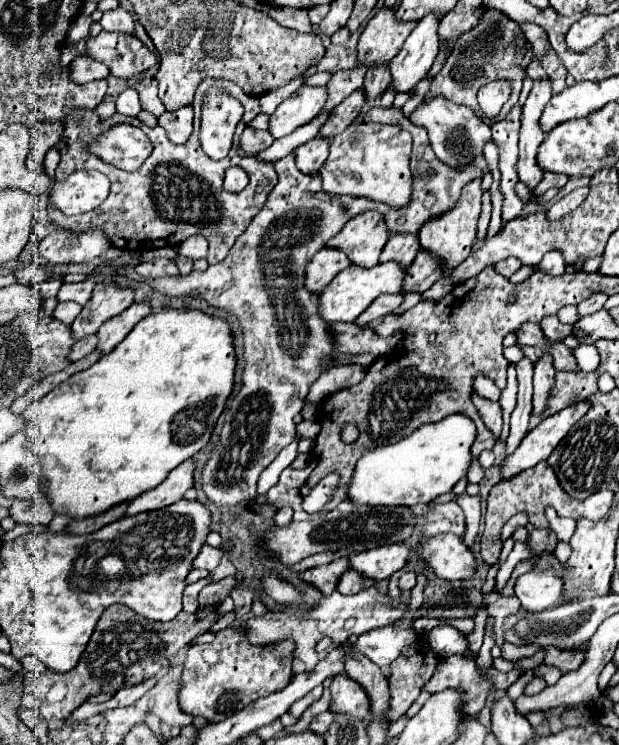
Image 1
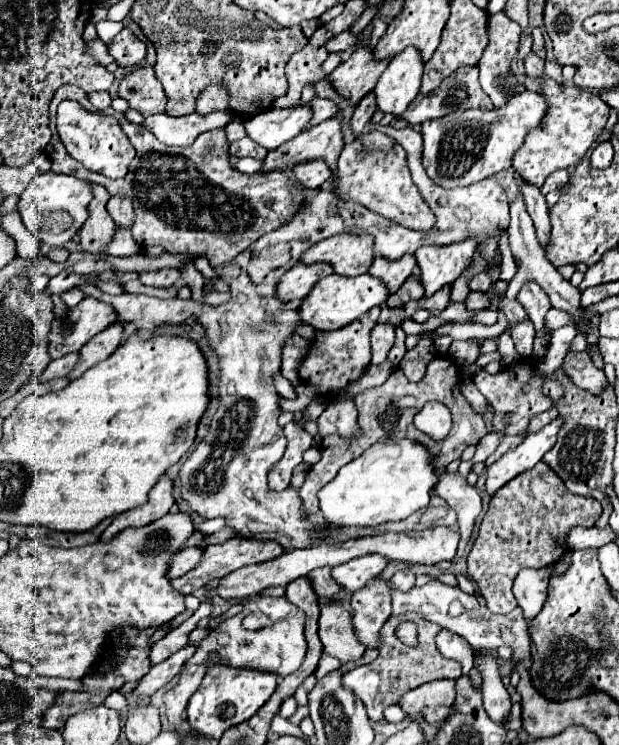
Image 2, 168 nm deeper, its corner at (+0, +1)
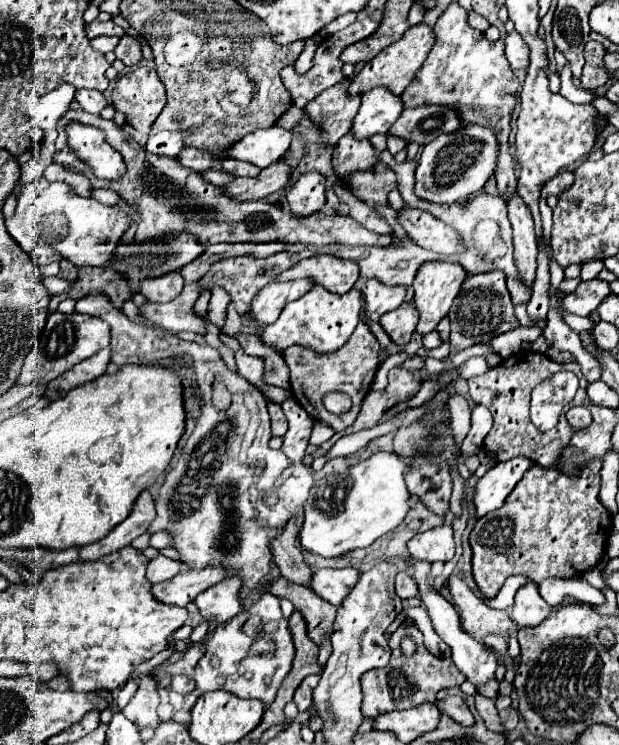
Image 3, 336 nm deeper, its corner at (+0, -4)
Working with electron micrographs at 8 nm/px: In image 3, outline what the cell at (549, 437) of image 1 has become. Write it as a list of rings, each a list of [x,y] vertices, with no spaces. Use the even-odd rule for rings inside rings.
[[[515,457],[505,463],[497,463],[491,471],[487,471],[477,481],[477,487],[475,487],[475,497],[473,497],[475,515],[483,517],[489,511],[499,509],[531,465],[533,465],[531,459]]]

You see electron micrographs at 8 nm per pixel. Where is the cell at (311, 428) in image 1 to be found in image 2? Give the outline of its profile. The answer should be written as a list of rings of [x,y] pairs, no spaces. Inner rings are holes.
[[[351,400],[333,402],[319,418],[317,418],[319,434],[339,434],[345,438],[361,436],[361,426],[357,426],[357,410]]]

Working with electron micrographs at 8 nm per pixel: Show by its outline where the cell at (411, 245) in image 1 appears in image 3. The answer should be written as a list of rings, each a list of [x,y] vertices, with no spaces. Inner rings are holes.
[[[367,279],[361,285],[361,291],[365,295],[365,315],[371,321],[379,321],[381,315],[387,311],[397,309],[405,299],[405,287],[387,287],[379,283],[377,279]]]

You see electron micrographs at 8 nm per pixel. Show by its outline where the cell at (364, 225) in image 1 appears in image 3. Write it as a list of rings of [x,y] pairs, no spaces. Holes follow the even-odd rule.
[[[317,255],[311,259],[303,259],[291,269],[277,275],[277,281],[291,281],[291,279],[313,279],[315,285],[325,287],[331,293],[343,295],[353,289],[355,281],[359,279],[359,267],[355,261],[337,259],[333,255]]]

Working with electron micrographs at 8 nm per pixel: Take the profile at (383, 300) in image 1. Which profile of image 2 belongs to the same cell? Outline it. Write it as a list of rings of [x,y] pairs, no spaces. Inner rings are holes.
[[[375,306],[373,310],[369,310],[361,318],[357,318],[357,322],[351,322],[349,326],[343,326],[341,330],[317,332],[315,342],[311,344],[311,350],[299,368],[301,378],[307,384],[313,384],[315,388],[319,388],[319,392],[323,396],[337,394],[345,384],[357,380],[371,362],[369,332],[377,324],[379,314],[381,314],[381,306]]]

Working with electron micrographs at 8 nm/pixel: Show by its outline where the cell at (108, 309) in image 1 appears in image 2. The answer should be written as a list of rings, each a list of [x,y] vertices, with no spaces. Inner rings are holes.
[[[93,296],[83,298],[75,308],[67,312],[63,320],[55,320],[49,334],[49,354],[51,358],[61,358],[69,352],[79,352],[83,344],[97,332],[107,328],[117,320],[117,312],[107,302]]]

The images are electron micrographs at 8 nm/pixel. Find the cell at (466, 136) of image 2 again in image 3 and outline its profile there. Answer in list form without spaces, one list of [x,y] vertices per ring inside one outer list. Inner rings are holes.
[[[465,125],[453,133],[439,135],[433,143],[425,145],[419,167],[415,171],[415,195],[429,203],[451,205],[467,199],[475,191],[483,189],[495,169],[495,155],[499,143],[493,131],[479,125]]]

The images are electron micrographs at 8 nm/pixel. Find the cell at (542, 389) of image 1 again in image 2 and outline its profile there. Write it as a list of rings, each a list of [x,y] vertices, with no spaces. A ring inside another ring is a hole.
[[[531,282],[531,284],[527,284],[527,286],[521,288],[517,300],[519,300],[521,306],[525,308],[527,316],[531,318],[531,322],[535,324],[535,334],[537,334],[537,338],[549,338],[551,330],[545,328],[545,314],[551,310],[547,294],[545,294],[535,282]]]

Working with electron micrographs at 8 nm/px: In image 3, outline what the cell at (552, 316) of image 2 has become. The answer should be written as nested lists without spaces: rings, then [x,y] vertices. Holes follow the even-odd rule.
[[[517,327],[513,331],[507,331],[507,333],[499,335],[499,337],[495,337],[489,343],[489,347],[495,353],[499,353],[503,359],[507,359],[507,357],[511,357],[511,355],[515,355],[519,351],[521,343],[525,343],[525,341],[533,343],[539,335],[541,335],[541,331],[537,331],[535,327],[531,327],[531,329],[529,327]]]

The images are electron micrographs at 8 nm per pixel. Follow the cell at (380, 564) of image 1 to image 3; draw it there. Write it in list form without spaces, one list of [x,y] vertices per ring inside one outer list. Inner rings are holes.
[[[311,567],[311,591],[331,605],[339,607],[359,579],[357,569],[317,569]]]

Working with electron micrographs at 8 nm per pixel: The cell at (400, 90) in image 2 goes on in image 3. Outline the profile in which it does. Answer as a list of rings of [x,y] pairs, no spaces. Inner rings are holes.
[[[375,87],[361,97],[359,113],[353,119],[351,131],[357,139],[371,139],[377,133],[387,135],[389,127],[403,111],[401,97],[389,93],[385,87]]]

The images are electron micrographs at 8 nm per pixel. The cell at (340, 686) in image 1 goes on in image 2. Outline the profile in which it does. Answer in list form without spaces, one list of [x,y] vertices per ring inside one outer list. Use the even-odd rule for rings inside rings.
[[[407,612],[407,614],[401,614],[401,616],[393,616],[389,618],[389,622],[385,622],[385,626],[381,628],[381,650],[379,650],[379,656],[371,662],[371,664],[365,664],[365,666],[359,666],[359,668],[353,668],[349,672],[343,674],[341,682],[345,688],[349,688],[367,708],[367,714],[373,722],[377,724],[385,724],[385,718],[383,718],[383,712],[387,706],[391,704],[397,704],[401,700],[401,696],[425,682],[431,682],[431,680],[439,680],[439,678],[459,678],[461,676],[461,666],[459,662],[455,660],[447,660],[445,656],[441,656],[441,652],[437,650],[435,646],[435,636],[441,628],[437,624],[431,624],[429,620],[421,618],[419,614],[413,614],[413,612]],[[401,622],[415,622],[417,624],[417,630],[419,630],[419,644],[417,646],[405,646],[395,630]]]

